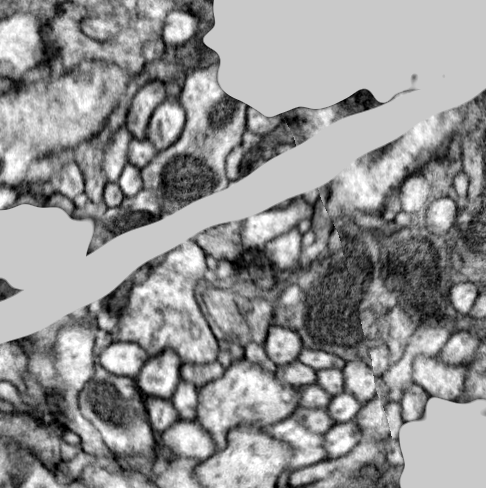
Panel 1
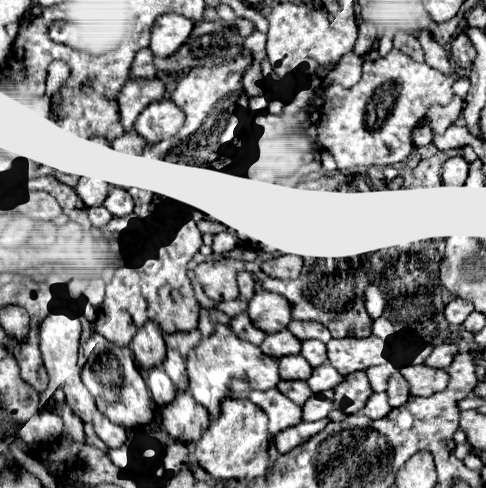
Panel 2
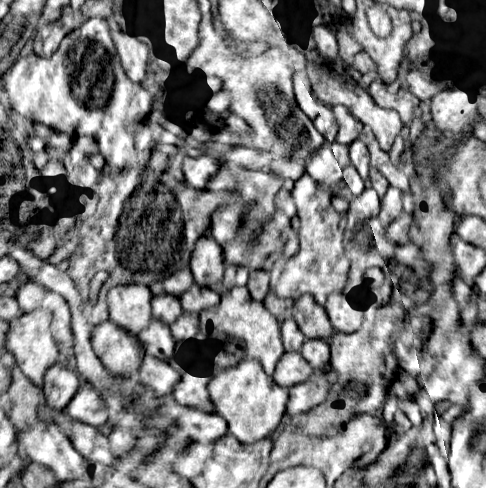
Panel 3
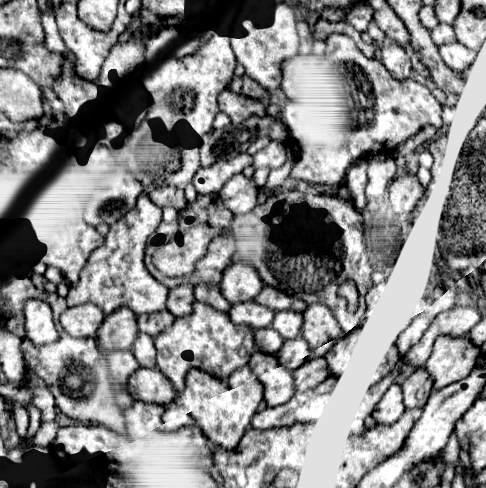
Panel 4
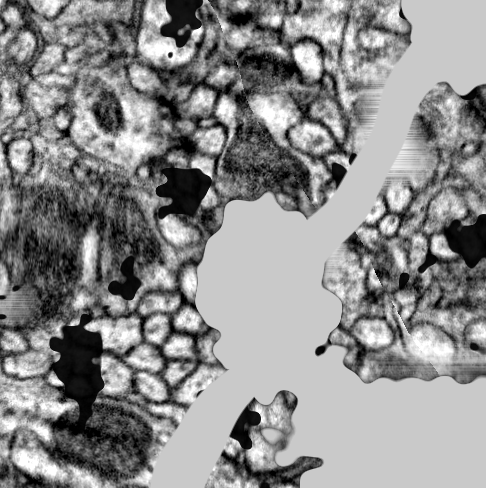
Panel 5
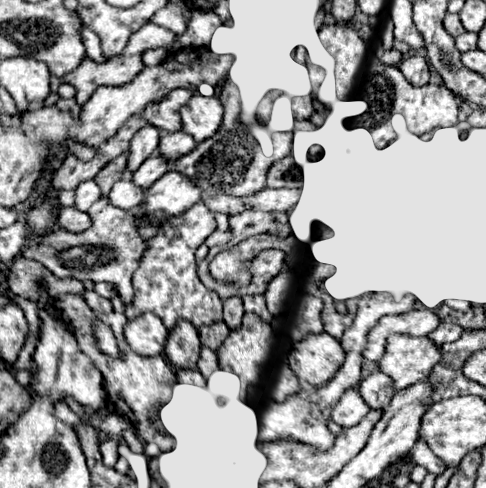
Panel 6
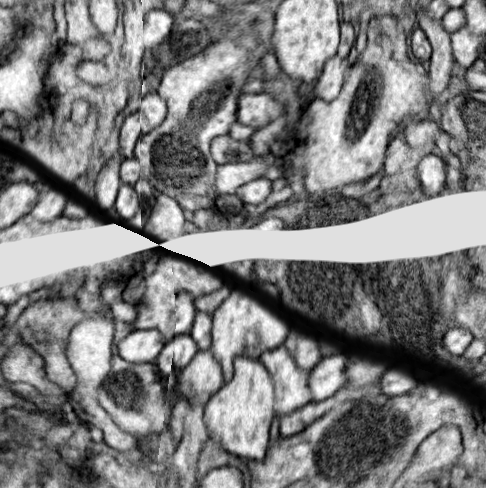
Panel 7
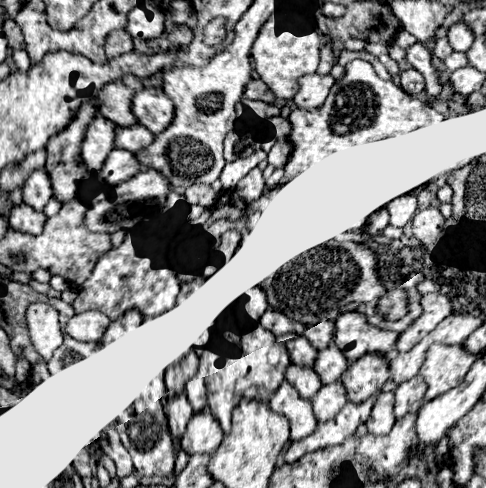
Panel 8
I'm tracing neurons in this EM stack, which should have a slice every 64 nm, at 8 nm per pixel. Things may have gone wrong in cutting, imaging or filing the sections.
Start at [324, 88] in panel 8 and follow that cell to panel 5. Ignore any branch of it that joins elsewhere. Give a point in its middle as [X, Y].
[144, 79]

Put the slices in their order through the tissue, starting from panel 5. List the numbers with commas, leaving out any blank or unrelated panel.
5, 2, 7, 1, 8, 4, 6, 3

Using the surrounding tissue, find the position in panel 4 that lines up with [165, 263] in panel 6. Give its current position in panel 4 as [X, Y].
[114, 254]

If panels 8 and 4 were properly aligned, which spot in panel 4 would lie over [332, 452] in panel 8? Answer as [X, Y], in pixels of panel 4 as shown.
[304, 426]

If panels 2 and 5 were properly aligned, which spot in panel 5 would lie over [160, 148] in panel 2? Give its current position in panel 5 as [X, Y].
[306, 161]

